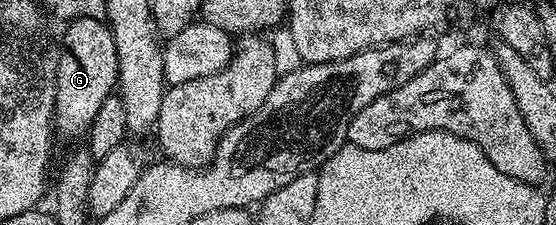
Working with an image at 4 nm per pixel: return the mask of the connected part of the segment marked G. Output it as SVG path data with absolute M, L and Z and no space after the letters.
M77 18L63 30L63 50L58 50L55 62L55 129L67 137L82 138L93 119L97 119L101 103L116 92L119 83L117 43L110 24L97 18Z

